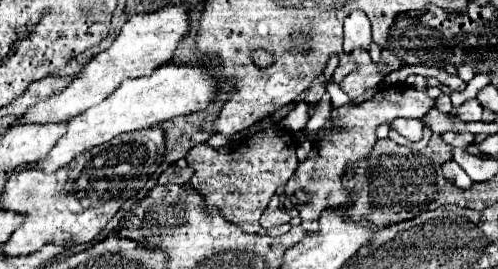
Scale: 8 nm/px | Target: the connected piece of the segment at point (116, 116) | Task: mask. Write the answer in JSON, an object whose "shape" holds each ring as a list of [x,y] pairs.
{"shape":[[[173,63],[161,65],[149,77],[123,81],[105,101],[101,101],[99,105],[93,105],[91,109],[83,111],[81,115],[69,119],[67,133],[57,141],[57,145],[51,149],[51,153],[47,153],[47,157],[43,157],[43,161],[35,161],[35,165],[21,165],[17,171],[43,169],[45,173],[55,173],[63,165],[71,163],[79,153],[85,153],[87,149],[93,149],[101,143],[107,143],[121,133],[153,127],[155,123],[205,109],[207,103],[213,101],[215,93],[217,93],[215,79],[211,75],[207,75],[201,67],[173,65]]]}

